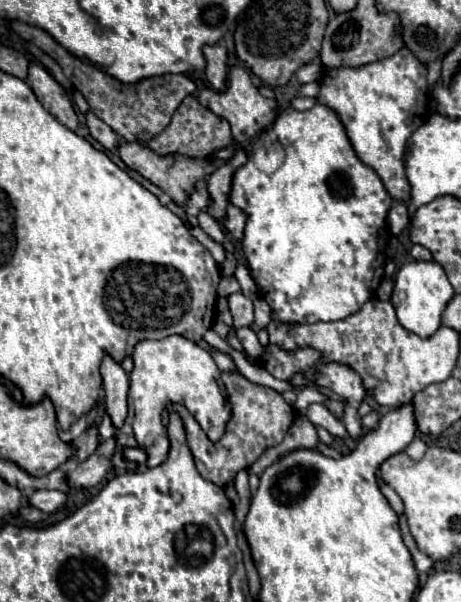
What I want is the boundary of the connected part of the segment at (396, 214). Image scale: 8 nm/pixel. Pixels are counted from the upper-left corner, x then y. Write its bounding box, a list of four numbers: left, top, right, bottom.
[387,203,409,235]

